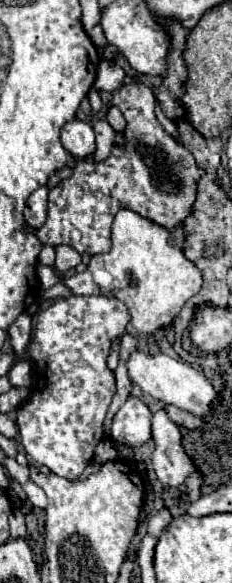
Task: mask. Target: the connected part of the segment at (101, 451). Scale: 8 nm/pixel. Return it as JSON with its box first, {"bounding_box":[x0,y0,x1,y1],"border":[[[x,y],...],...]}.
{"bounding_box":[95,440,117,464],"border":[[[103,440],[103,442],[97,446],[95,460],[97,460],[99,464],[105,464],[105,462],[111,462],[111,460],[117,460],[117,450],[115,450],[115,446],[111,444],[111,440]]]}

